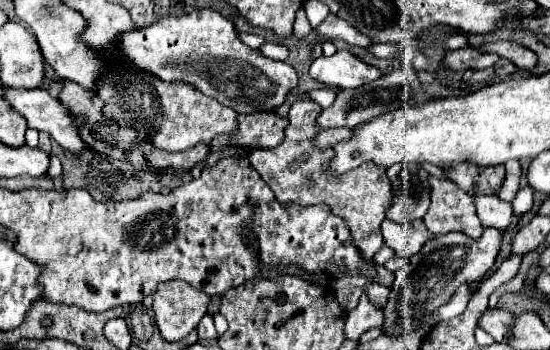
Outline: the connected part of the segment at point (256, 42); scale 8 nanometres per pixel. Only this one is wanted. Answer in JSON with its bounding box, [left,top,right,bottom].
[238,32,266,49]

